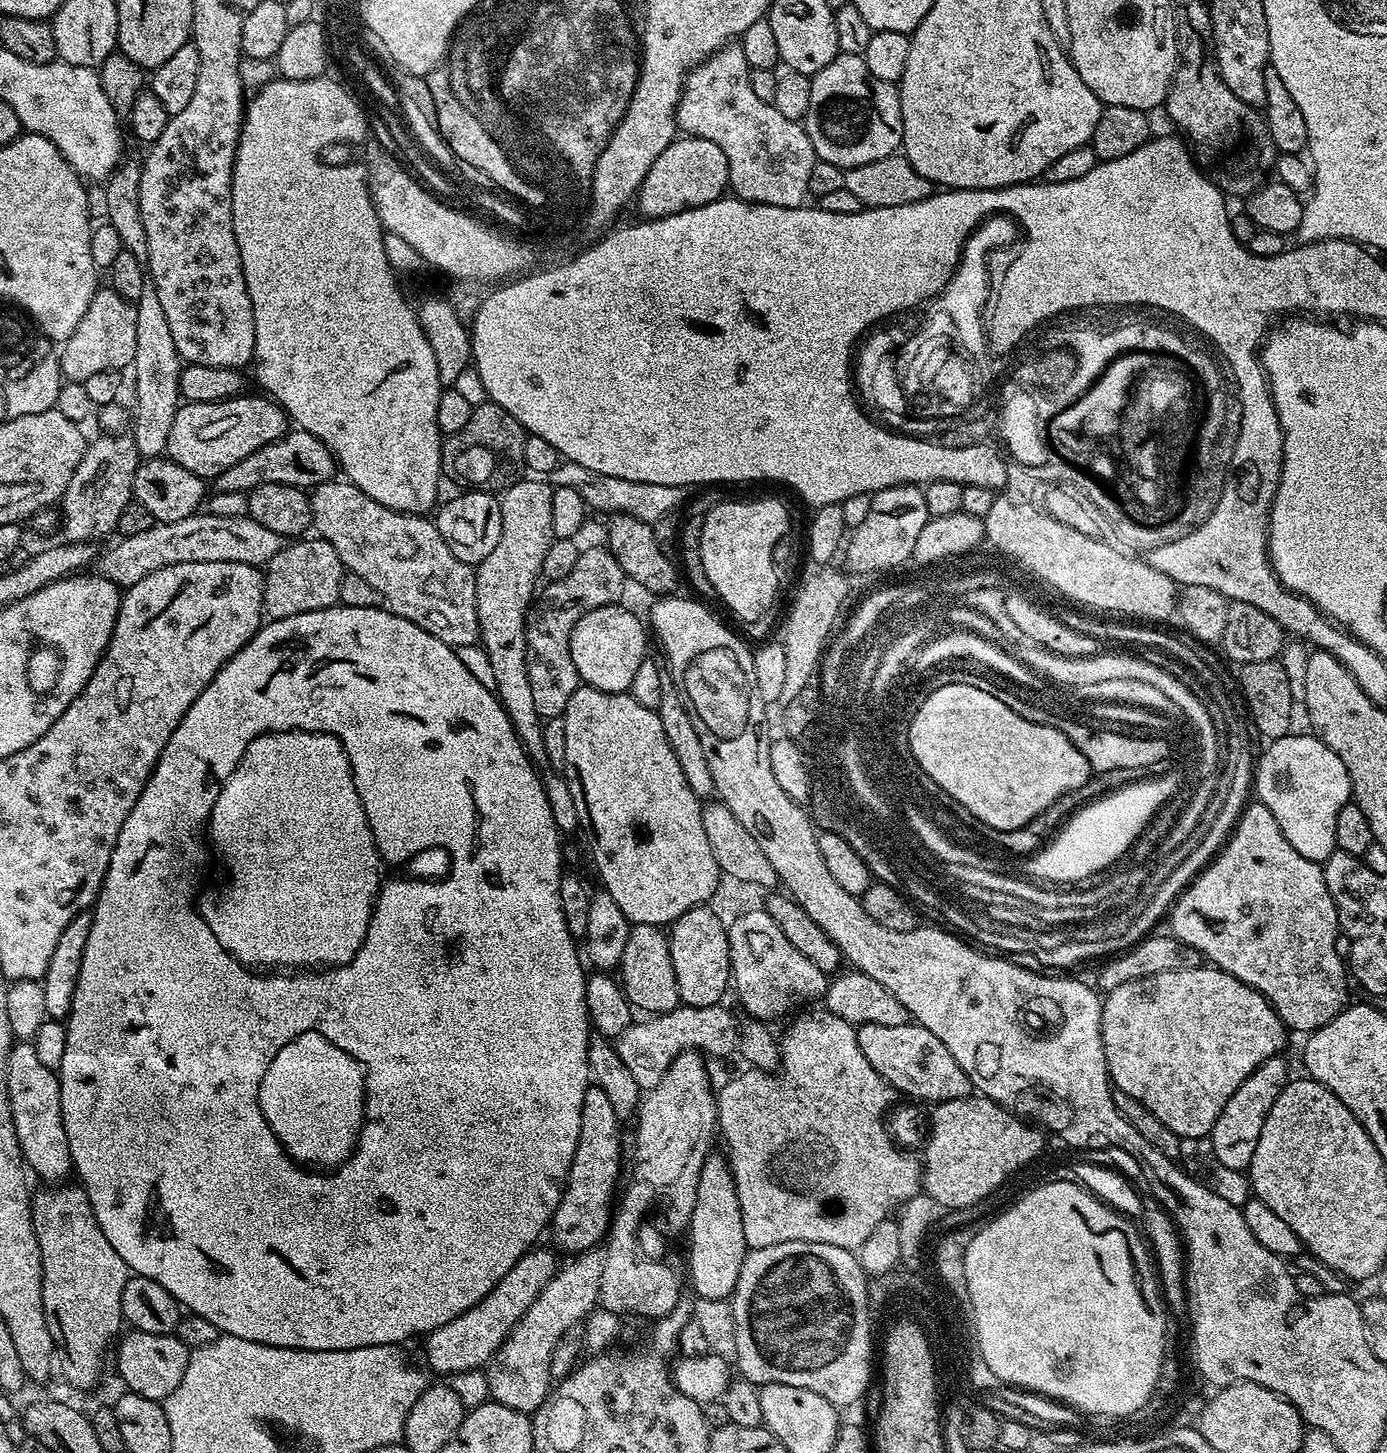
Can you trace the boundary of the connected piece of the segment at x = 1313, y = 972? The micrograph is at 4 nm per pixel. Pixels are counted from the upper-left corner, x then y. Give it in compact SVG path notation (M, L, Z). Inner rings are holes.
M1252 802L1240 813L1239 820L1236 821L1235 827L1218 855L1201 872L1204 873L1193 884L1191 881L1185 887L1170 909L1170 920L1172 916L1171 935L1186 946L1200 952L1209 965L1229 972L1234 978L1238 978L1249 984L1254 990L1258 990L1258 994L1262 994L1268 999L1270 1006L1276 1011L1280 1021L1284 1023L1285 1029L1292 1031L1293 1028L1296 1032L1311 1034L1322 1026L1326 1026L1326 1022L1334 1019L1349 1003L1350 972L1346 967L1345 957L1339 956L1334 947L1335 939L1341 934L1340 923L1334 906L1334 898L1330 898L1330 890L1326 890L1323 867L1315 860L1302 858L1302 854L1298 854L1298 850L1294 850L1294 846L1290 846L1290 842L1286 842L1286 838L1282 834L1282 826L1278 826L1274 814L1270 814L1270 810L1266 810L1264 804Z

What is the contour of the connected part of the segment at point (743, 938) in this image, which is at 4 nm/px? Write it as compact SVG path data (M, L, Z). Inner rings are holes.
M748 908L741 916L729 927L729 948L731 950L731 977L734 990L736 988L741 1004L746 1013L753 1019L772 1022L772 1019L778 1018L796 1006L818 996L823 997L828 990L829 979L827 973L818 969L804 954L799 953L797 949L782 933L782 930L775 925L774 920L770 918L768 912L762 908Z

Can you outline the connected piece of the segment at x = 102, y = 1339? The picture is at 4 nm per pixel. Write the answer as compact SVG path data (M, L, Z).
M76 1182L67 1184L60 1186L65 1188L60 1188L57 1192L37 1191L33 1195L32 1221L42 1254L44 1313L52 1341L62 1353L62 1360L64 1356L64 1376L76 1388L91 1389L101 1379L99 1376L100 1363L104 1360L103 1352L112 1339L117 1339L116 1331L122 1328L122 1290L130 1273L126 1262L118 1258L118 1250L114 1250L106 1234L102 1234L102 1226L98 1226L98 1218L94 1218L94 1210L83 1187Z

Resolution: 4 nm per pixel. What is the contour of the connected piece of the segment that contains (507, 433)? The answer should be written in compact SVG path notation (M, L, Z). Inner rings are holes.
M491 402L477 404L470 414L470 422L441 443L443 475L464 484L460 486L471 486L476 490L503 489L513 483L515 472L524 468L525 435L522 425L509 412L502 410L502 406Z

